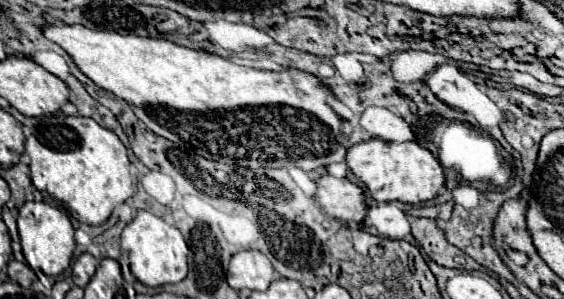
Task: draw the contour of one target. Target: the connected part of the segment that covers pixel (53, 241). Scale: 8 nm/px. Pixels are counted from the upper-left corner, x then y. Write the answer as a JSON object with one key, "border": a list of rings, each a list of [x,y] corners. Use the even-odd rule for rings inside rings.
{"border":[[[27,201],[19,209],[17,225],[19,225],[19,235],[21,235],[23,255],[33,270],[38,268],[45,275],[59,275],[69,267],[73,251],[75,251],[75,237],[73,237],[73,225],[67,213],[47,203]]]}

